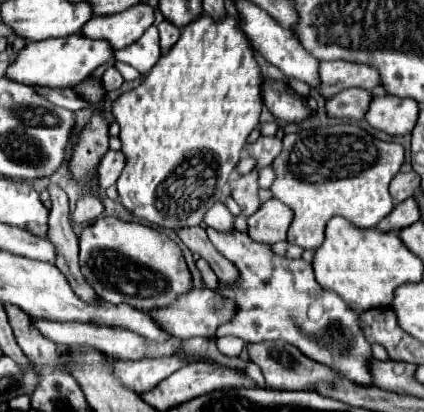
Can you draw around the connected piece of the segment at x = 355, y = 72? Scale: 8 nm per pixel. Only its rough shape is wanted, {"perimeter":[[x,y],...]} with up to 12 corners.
{"perimeter":[[350,61],[320,63],[320,93],[374,89],[378,71]]}

